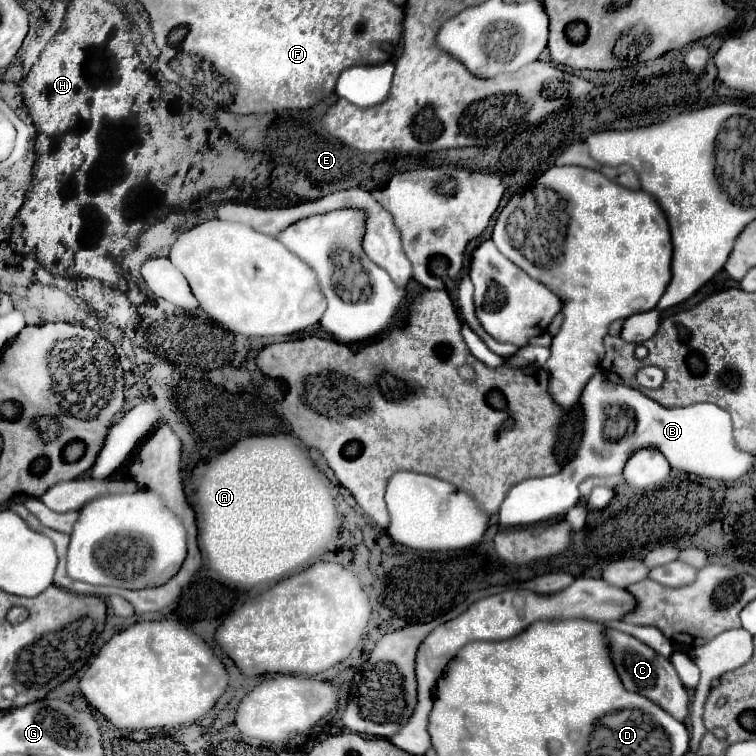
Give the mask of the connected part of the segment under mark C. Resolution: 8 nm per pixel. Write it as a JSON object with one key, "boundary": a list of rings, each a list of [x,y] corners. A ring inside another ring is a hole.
{"boundary":[[[608,630],[608,640],[610,640],[610,648],[612,648],[614,666],[620,674],[626,690],[644,694],[646,698],[656,702],[662,710],[672,714],[676,720],[684,722],[690,714],[690,696],[688,696],[688,690],[684,688],[684,684],[680,682],[672,662],[664,656],[658,656],[650,646],[632,638],[630,634],[624,634],[618,630]]]}

